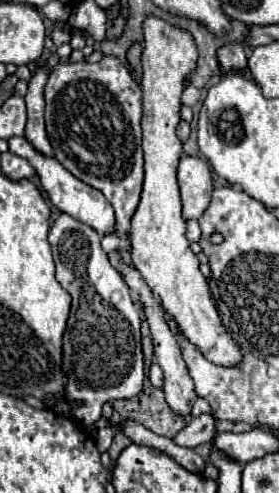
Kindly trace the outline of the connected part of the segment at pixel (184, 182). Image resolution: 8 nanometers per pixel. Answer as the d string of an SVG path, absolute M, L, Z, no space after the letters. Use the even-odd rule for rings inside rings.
M183 156L179 160L179 188L181 188L181 202L183 202L183 218L197 220L209 206L213 182L211 170L201 158Z

